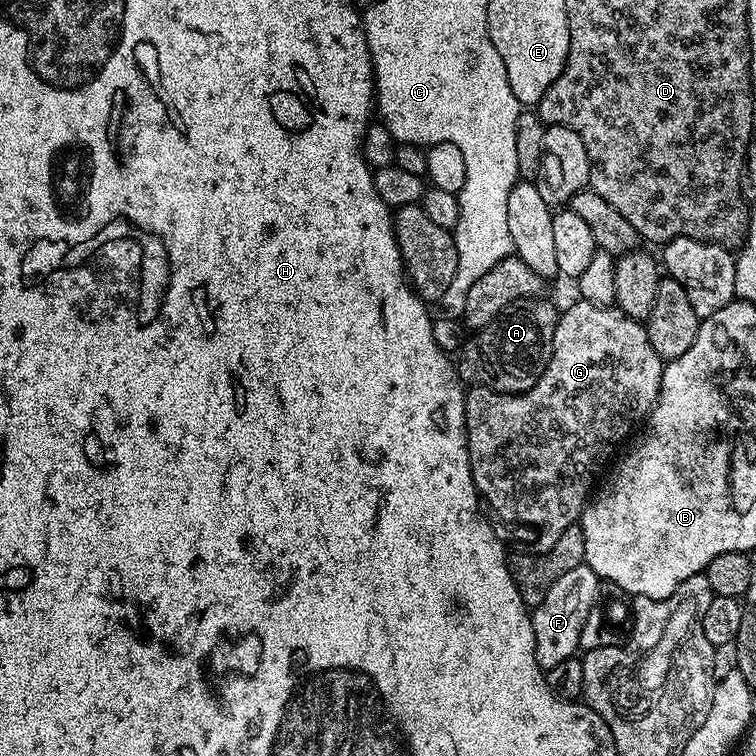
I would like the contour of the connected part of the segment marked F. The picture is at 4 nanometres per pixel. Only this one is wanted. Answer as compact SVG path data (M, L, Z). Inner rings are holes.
M583 563L567 574L562 574L554 586L550 586L550 594L536 608L531 609L532 625L534 626L534 650L538 666L548 669L550 666L563 662L565 658L577 655L582 638L582 626L586 626L586 618L597 607L596 591L602 587L600 577Z

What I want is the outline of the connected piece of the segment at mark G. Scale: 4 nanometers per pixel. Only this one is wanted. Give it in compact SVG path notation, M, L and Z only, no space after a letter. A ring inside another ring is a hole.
M577 299L575 303L570 305L565 312L563 309L559 313L554 330L552 356L548 359L546 370L540 375L534 387L519 394L501 394L489 388L472 386L467 389L464 398L464 425L468 435L468 457L470 458L472 477L476 483L476 491L480 493L481 501L487 507L489 504L496 511L498 519L505 520L508 524L521 524L524 528L537 528L538 531L544 532L544 537L541 538L540 545L538 545L541 552L550 550L550 546L554 546L554 542L562 534L562 530L566 530L571 524L579 521L580 515L584 513L585 504L593 495L594 487L592 488L592 483L595 482L600 467L607 462L608 455L620 443L623 445L633 435L637 425L647 417L656 405L656 399L660 397L662 374L665 366L665 361L661 360L659 354L654 350L654 346L650 346L648 329L641 321L630 318L621 308L615 306L603 308L581 299Z

